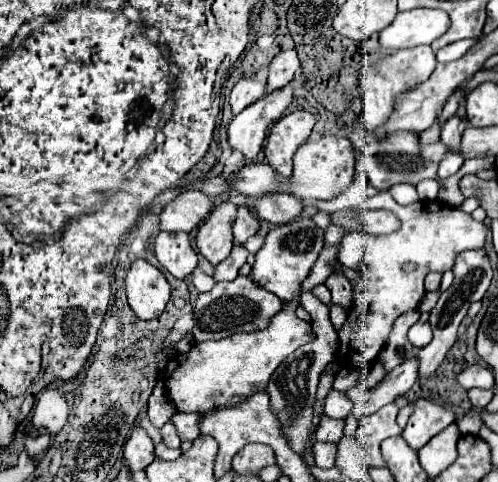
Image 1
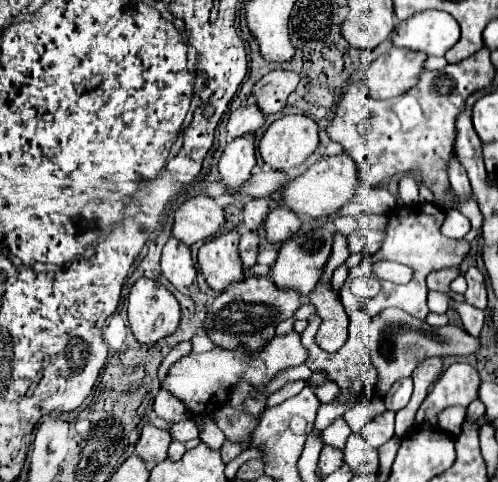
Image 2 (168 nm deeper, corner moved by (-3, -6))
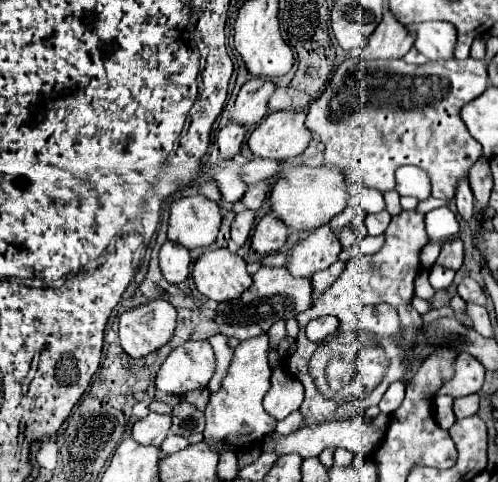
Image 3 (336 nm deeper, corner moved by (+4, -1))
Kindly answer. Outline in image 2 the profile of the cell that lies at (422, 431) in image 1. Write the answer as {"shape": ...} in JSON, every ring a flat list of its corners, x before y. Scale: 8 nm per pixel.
{"shape":[[454,363,450,365,434,389,428,393,424,403,420,405,416,413,416,425,436,429,438,427,438,415,454,405,468,407,478,397,478,385,480,377,474,367,466,363]]}

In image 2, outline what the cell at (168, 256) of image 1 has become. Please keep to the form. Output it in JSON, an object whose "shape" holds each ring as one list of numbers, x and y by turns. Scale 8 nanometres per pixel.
{"shape":[[170,237,162,249,162,273,176,287,190,287,196,281,196,267,190,255,190,247,180,243,176,237]]}

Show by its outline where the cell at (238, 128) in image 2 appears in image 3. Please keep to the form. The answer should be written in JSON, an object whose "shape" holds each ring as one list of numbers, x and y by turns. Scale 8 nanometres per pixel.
{"shape":[[229,122,217,136,217,146,219,146,219,154,223,160,229,160,229,158,235,158,241,150,241,142,245,138,245,132,247,128,241,126,241,124,235,124,235,122]]}

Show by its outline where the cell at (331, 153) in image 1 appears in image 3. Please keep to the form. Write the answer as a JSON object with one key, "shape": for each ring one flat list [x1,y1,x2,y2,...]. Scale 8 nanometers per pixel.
{"shape":[[295,166,283,172,273,184,269,204,275,216,291,230,315,230,327,224,333,216,341,214,347,206,347,182,339,168,329,166]]}

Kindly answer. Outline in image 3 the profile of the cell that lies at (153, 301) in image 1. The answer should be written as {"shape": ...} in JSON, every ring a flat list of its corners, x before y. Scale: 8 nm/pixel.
{"shape":[[153,300,119,318,119,342,127,356,139,360,165,346,175,330,177,312,169,302]]}

